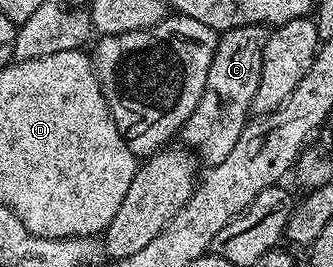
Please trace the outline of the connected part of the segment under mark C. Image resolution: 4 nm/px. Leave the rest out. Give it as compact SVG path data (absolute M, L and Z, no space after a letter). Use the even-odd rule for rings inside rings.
M265 26L234 27L221 32L218 48L208 69L204 93L188 121L183 125L180 139L207 168L215 167L232 153L240 133L252 115L256 85L260 85L262 46L268 34ZM206 162L206 163L205 163Z

